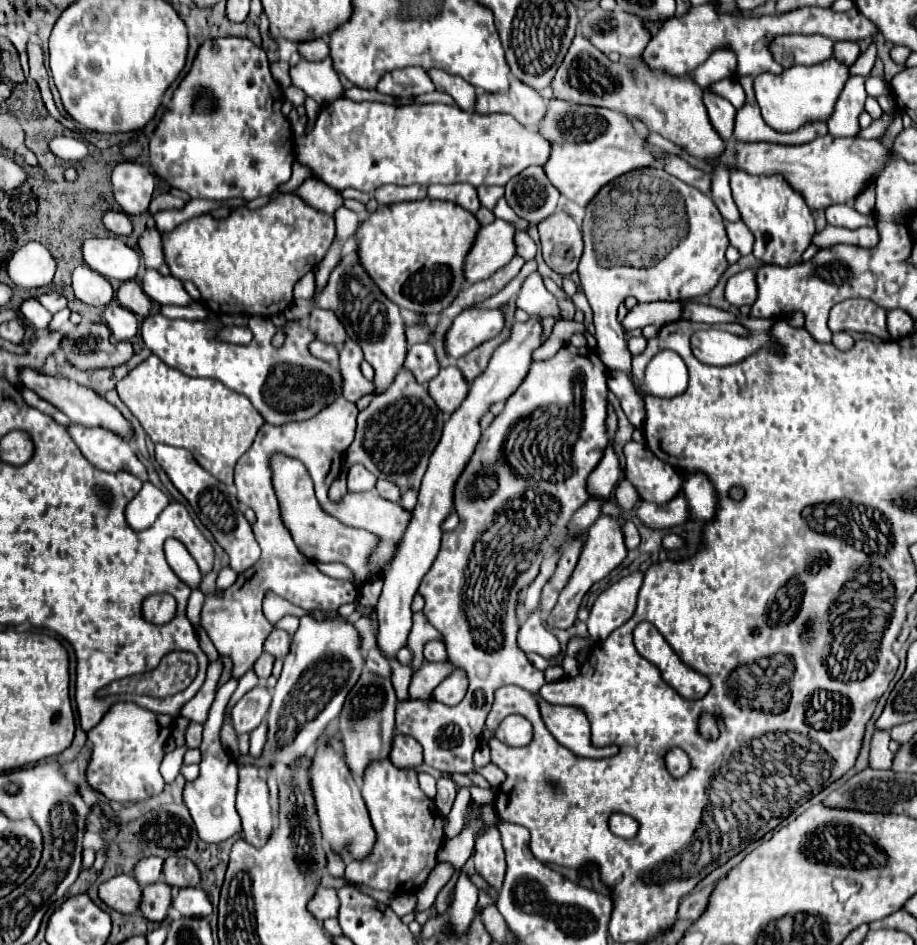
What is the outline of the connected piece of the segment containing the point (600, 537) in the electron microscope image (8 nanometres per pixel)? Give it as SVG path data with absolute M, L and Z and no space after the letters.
M598 517L592 527L588 529L588 535L586 535L586 543L582 547L582 553L580 553L580 559L578 559L578 565L570 577L570 581L566 583L566 587L560 591L560 597L558 597L558 603L556 607L552 609L550 617L548 617L548 625L552 629L568 629L574 621L576 621L576 613L578 613L578 607L582 603L582 597L586 595L586 591L598 583L600 579L604 579L612 569L616 569L627 556L628 549L624 545L624 537L622 537L622 531L620 531L620 523L614 521L612 517Z

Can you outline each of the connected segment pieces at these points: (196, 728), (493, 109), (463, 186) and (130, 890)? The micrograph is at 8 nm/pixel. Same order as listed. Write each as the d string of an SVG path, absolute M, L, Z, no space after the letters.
M192 721L186 729L186 745L188 747L200 747L200 743L202 743L202 725Z
M512 79L512 85L506 93L490 95L482 93L476 99L476 111L482 115L492 113L506 113L518 119L522 125L538 127L548 111L546 103L538 95L538 91L524 87L524 83L518 83L518 79Z
M454 183L454 185L430 185L428 187L428 197L430 199L440 199L440 201L452 201L460 205L462 209L476 213L480 207L476 189L468 183Z
M116 875L98 887L98 895L114 911L136 913L142 889L132 875Z

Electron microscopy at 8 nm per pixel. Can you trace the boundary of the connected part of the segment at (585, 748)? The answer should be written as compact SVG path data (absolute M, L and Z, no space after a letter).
M542 703L540 705L544 723L548 725L550 733L564 747L575 755L587 758L601 759L612 757L618 753L616 745L610 747L594 747L590 741L590 723L582 711L576 707L560 707Z

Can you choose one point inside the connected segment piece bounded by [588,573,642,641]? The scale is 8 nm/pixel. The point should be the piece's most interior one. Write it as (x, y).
(617, 604)

